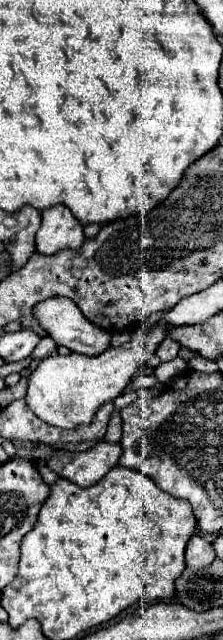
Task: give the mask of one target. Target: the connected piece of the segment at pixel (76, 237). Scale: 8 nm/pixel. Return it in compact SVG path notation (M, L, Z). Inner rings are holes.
M55 205L43 211L41 229L37 231L35 247L39 253L55 253L59 249L71 247L79 249L85 241L83 225L75 221L73 213L65 205Z

